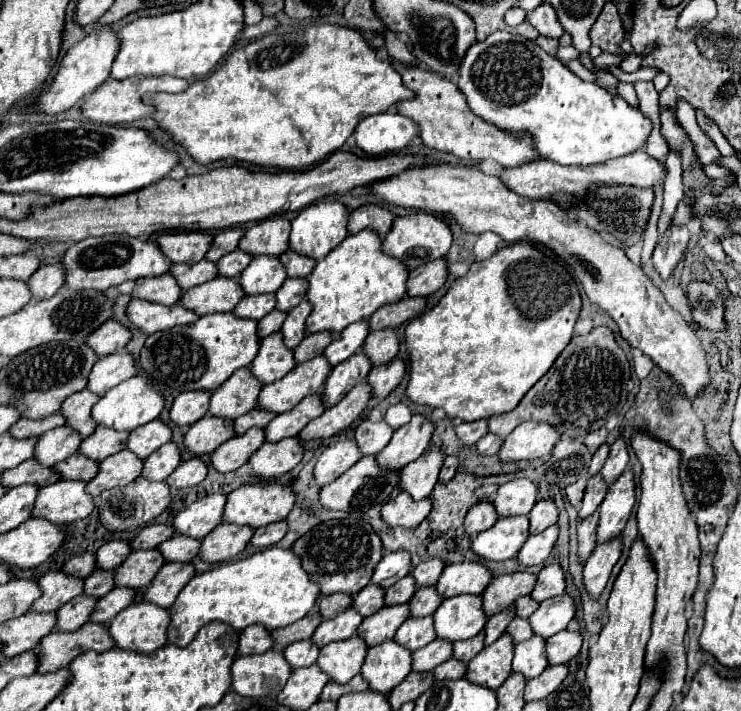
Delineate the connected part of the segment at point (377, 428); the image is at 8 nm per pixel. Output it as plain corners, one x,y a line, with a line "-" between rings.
364,419
356,427
356,443
364,455
380,453
392,439
394,429
386,421
368,421

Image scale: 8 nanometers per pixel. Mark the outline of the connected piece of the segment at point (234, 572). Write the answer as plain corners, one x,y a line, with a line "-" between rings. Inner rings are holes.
268,547
246,559
222,563
212,571
198,573
178,595
176,605
170,609
172,625
168,631
170,643
186,647
198,629
212,621
222,621
242,631
248,625
260,623
268,631
286,627
298,621
316,605
320,597
318,585
310,581
302,569
302,561
296,559
294,551
-
176,633
180,637
176,637

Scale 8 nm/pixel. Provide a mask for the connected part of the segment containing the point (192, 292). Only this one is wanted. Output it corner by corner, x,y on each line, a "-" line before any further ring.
216,277
208,283
184,291
180,303
186,309
196,311
196,315
206,315
206,313
232,311
242,297
244,297
244,289
240,287
236,277
234,279

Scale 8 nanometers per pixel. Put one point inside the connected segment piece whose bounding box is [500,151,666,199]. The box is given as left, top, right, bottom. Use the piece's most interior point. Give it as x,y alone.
538,179

